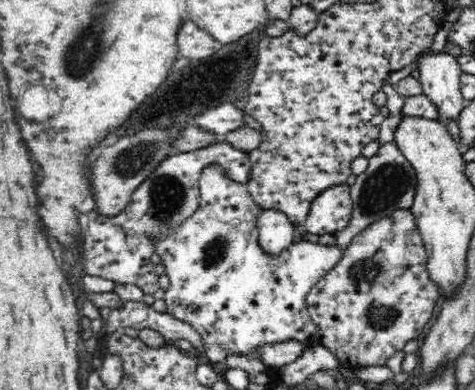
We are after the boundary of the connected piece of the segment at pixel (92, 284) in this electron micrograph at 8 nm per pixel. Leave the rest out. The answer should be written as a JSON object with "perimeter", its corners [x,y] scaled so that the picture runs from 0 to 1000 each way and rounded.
{"perimeter":[[[459,354],[453,367],[421,385],[375,390],[358,397],[328,428],[320,446],[303,459],[282,490],[276,515],[261,544],[227,559],[187,538],[171,554],[175,564],[175,597],[168,605],[166,659],[173,692],[181,703],[173,713],[179,746],[198,751],[236,749],[240,723],[248,728],[278,728],[291,733],[307,756],[322,756],[335,736],[335,708],[328,703],[328,677],[316,667],[324,654],[328,631],[356,603],[368,600],[392,567],[419,536],[421,487],[417,479],[425,438],[448,421],[459,421],[476,436],[480,456],[493,467],[518,472],[528,444],[528,415],[518,390],[488,374],[484,362]]]}

